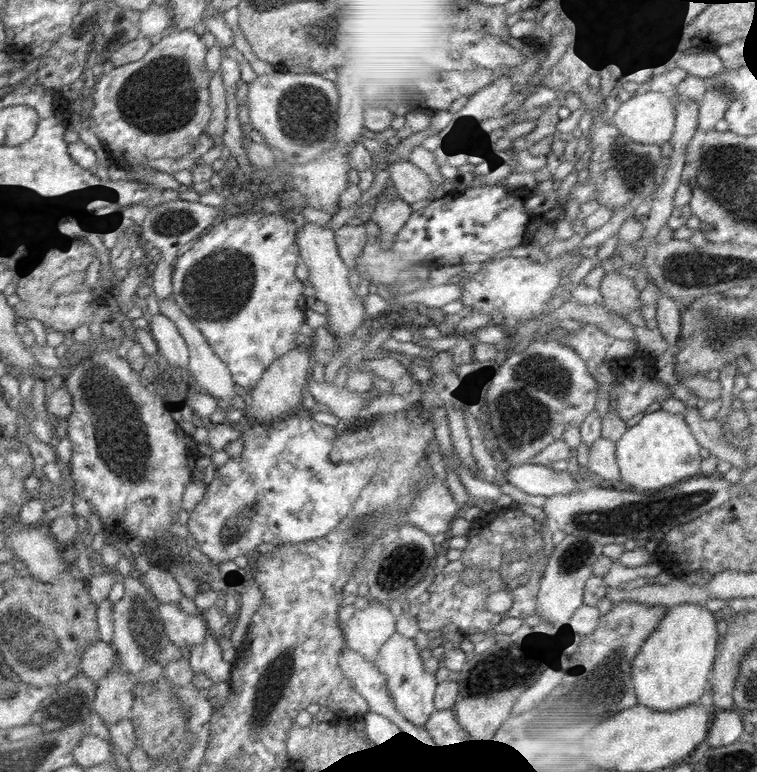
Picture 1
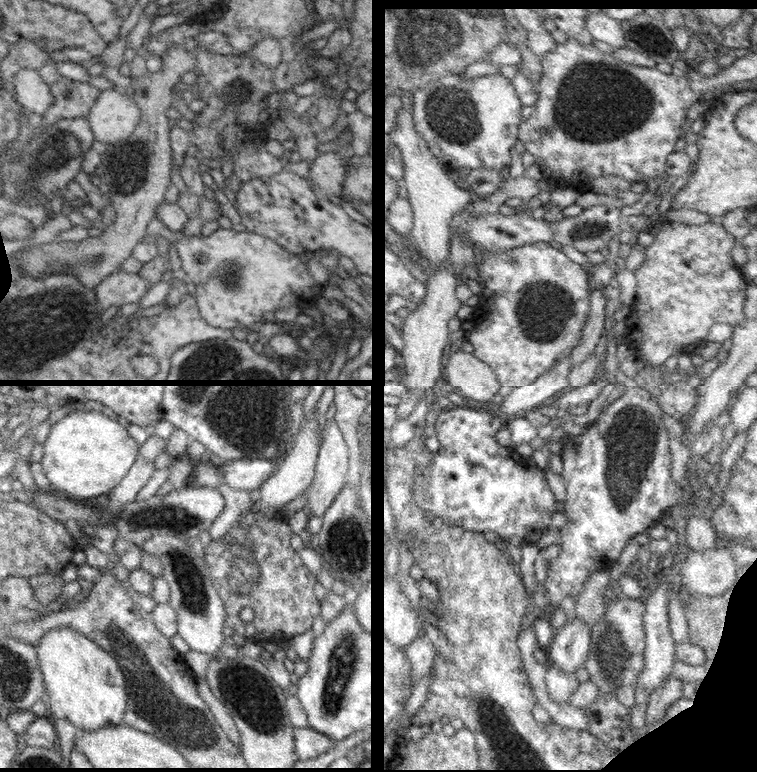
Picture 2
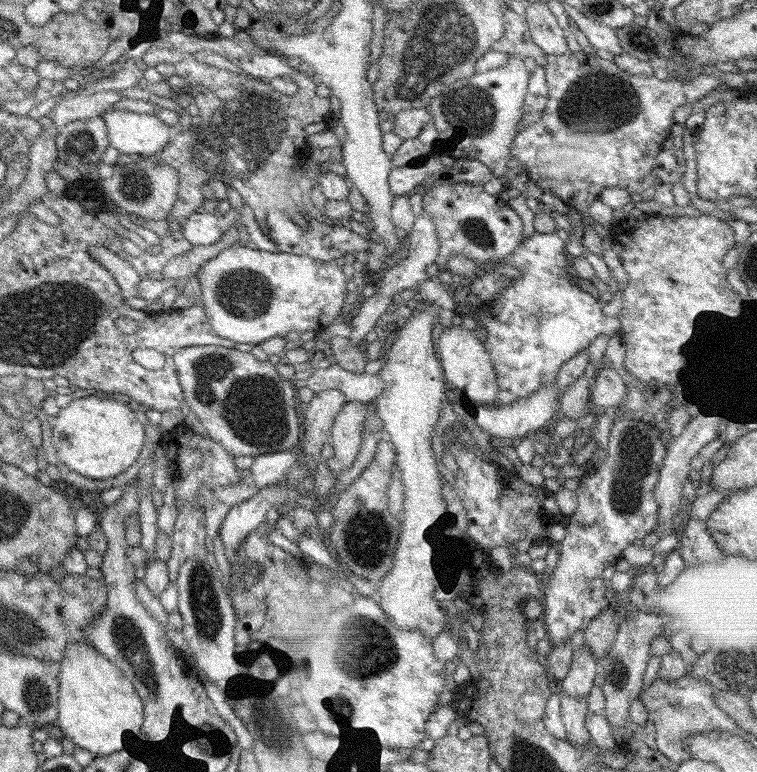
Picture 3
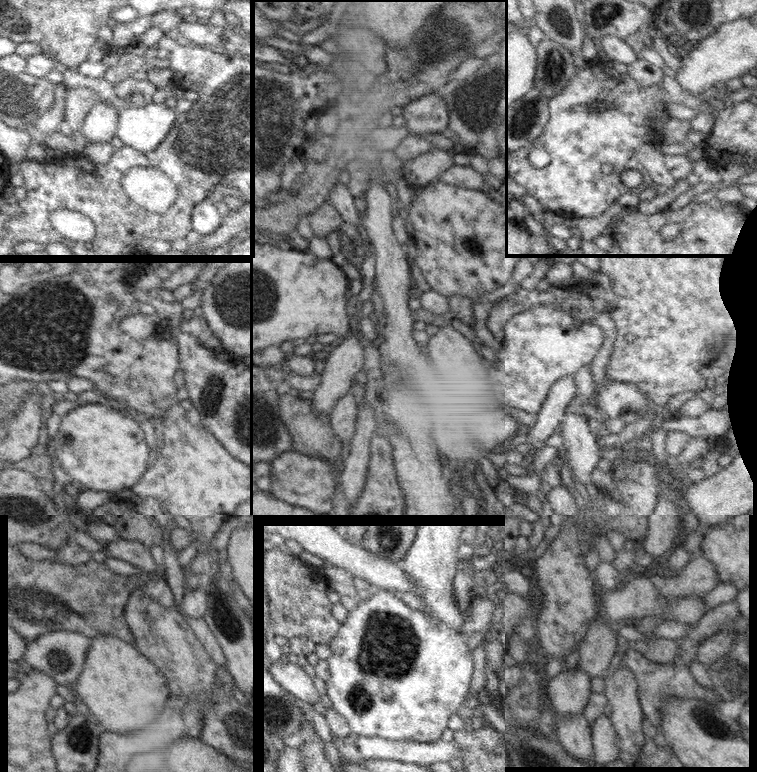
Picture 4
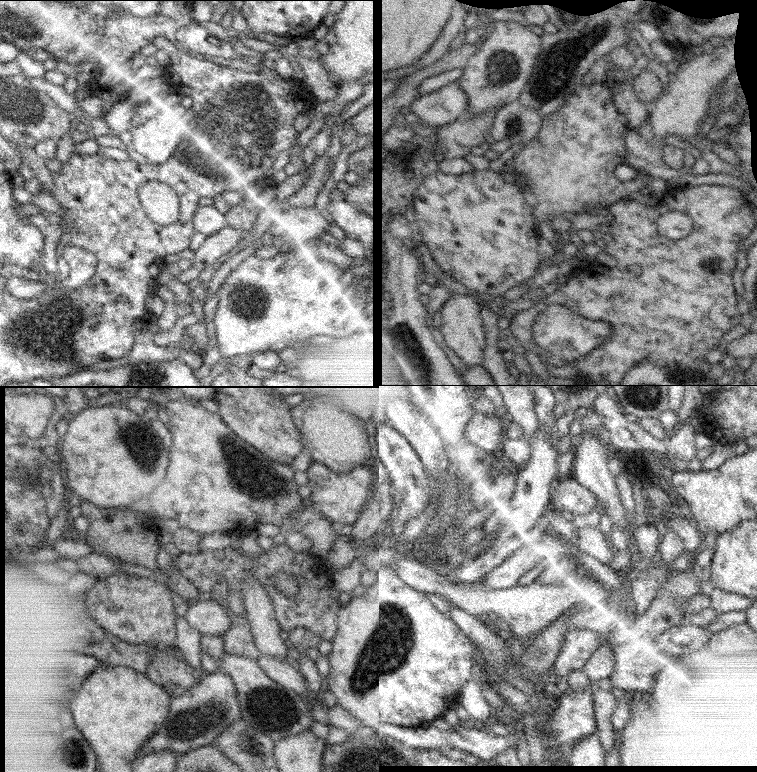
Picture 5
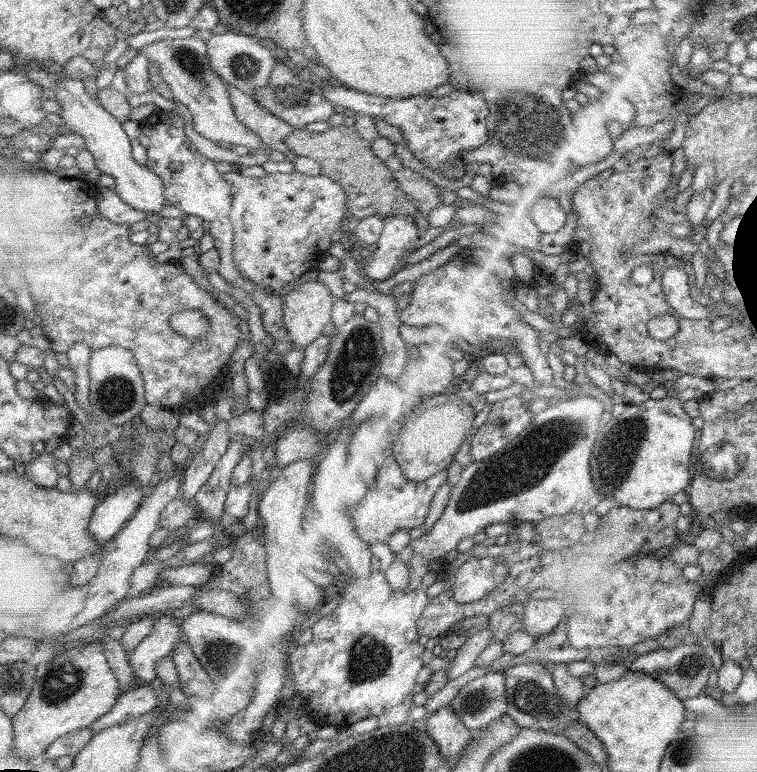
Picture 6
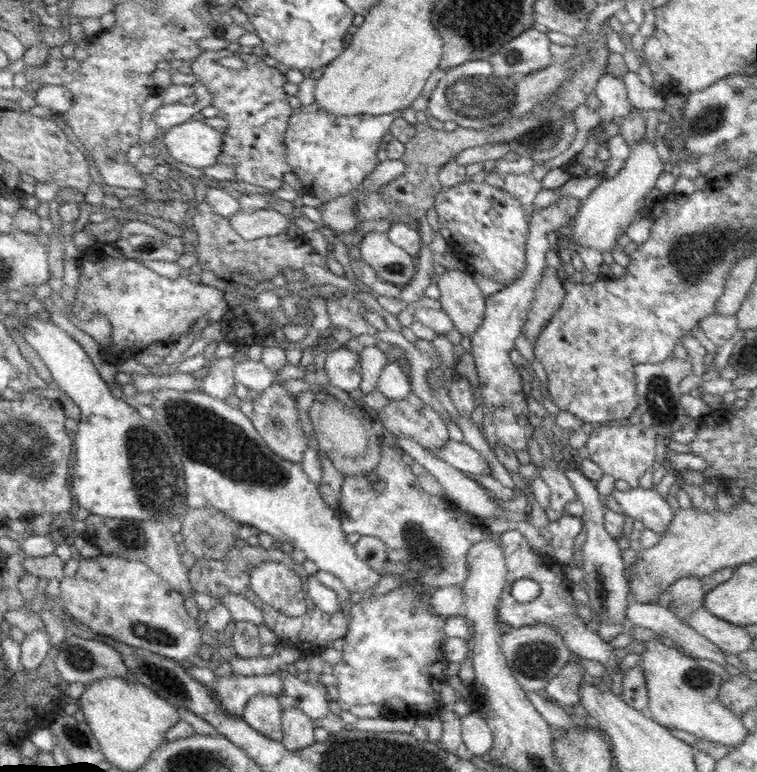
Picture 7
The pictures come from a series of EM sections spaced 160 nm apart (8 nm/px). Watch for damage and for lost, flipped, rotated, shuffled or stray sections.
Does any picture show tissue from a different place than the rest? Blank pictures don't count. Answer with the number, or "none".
none

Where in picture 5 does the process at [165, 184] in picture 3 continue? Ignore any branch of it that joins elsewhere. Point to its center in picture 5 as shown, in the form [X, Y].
[159, 203]

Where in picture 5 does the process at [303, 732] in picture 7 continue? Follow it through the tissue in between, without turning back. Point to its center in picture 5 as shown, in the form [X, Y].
[298, 758]

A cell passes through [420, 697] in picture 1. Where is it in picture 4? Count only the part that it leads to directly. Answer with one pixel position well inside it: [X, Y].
[395, 674]

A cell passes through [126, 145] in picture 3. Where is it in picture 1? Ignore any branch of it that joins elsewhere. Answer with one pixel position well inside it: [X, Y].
[649, 118]

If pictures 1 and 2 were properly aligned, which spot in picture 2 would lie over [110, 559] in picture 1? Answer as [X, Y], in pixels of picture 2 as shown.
[646, 555]

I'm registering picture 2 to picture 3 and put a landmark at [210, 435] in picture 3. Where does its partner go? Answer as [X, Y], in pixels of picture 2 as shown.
[209, 445]

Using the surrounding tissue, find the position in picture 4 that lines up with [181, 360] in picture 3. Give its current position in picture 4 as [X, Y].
[174, 367]

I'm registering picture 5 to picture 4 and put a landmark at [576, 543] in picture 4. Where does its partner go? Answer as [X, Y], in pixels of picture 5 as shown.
[582, 537]

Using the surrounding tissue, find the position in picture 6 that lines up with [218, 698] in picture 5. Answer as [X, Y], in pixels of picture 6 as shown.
[535, 691]

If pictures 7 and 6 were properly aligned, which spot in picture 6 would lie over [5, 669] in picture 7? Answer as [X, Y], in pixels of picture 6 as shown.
[747, 681]

